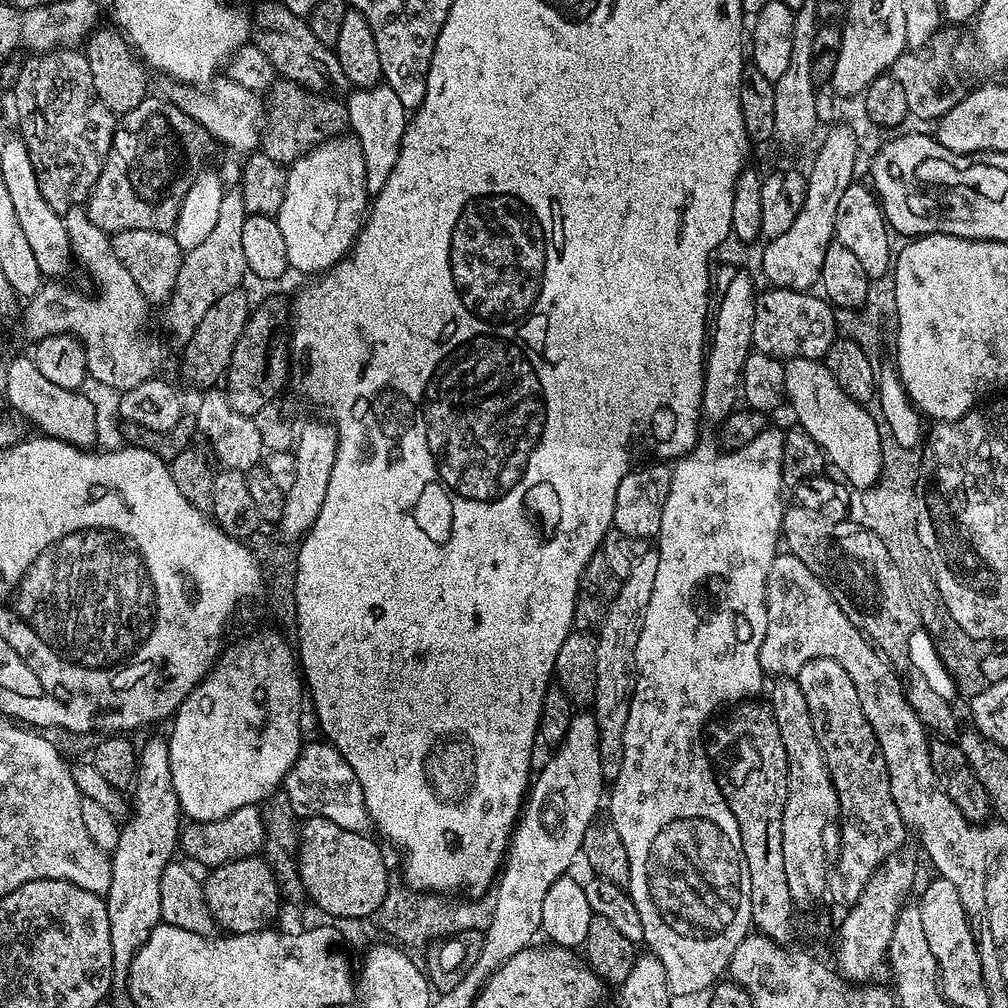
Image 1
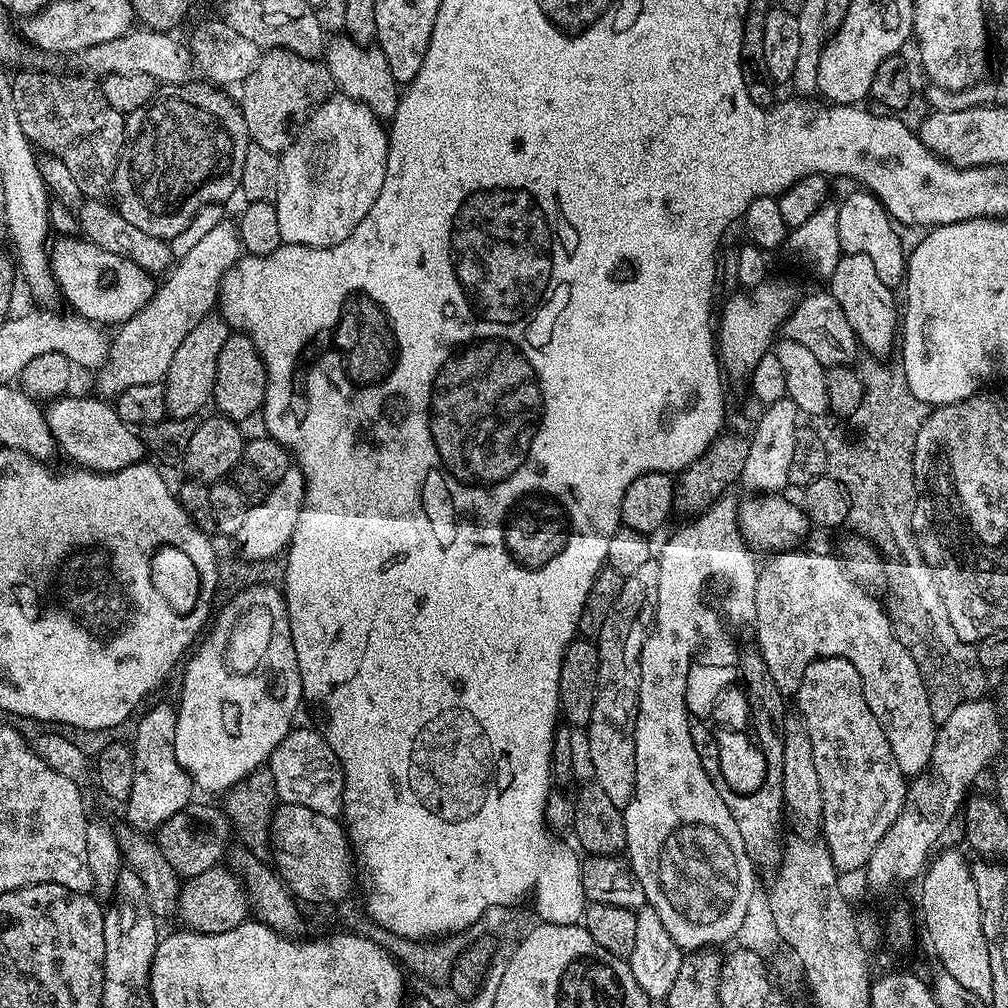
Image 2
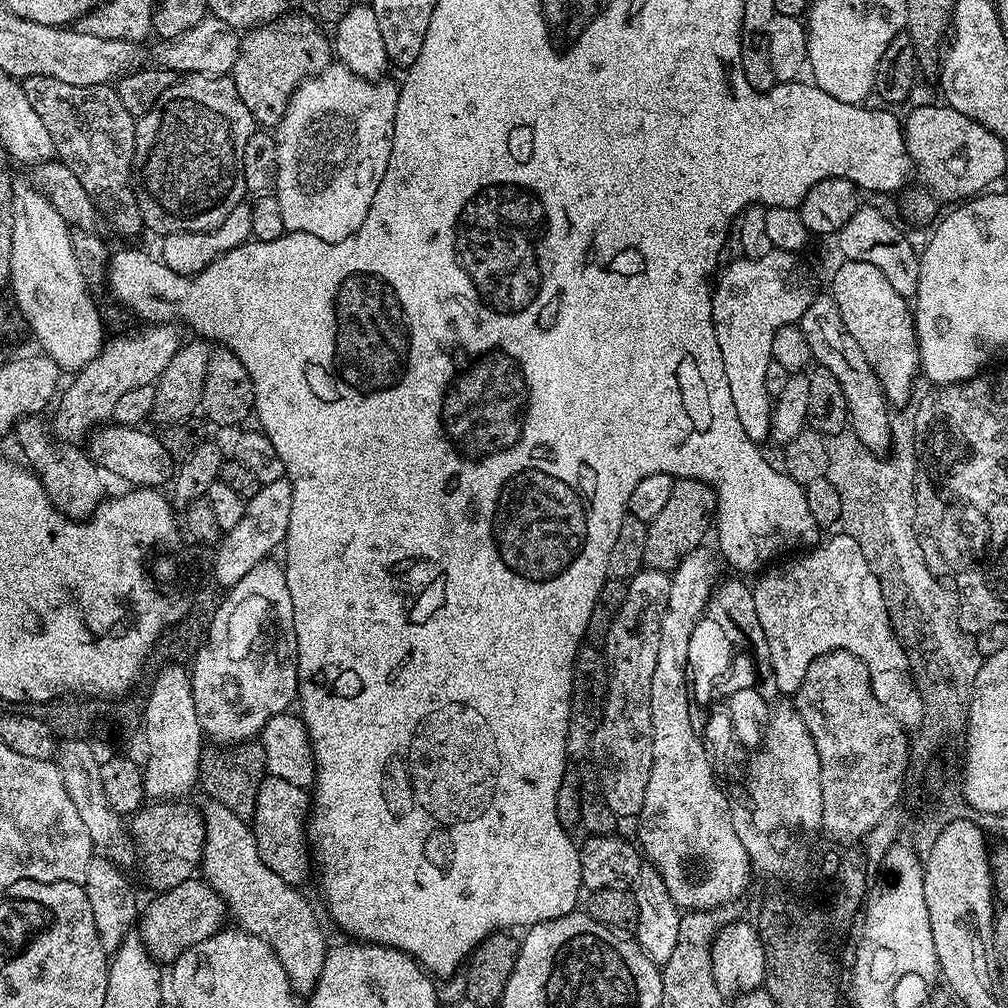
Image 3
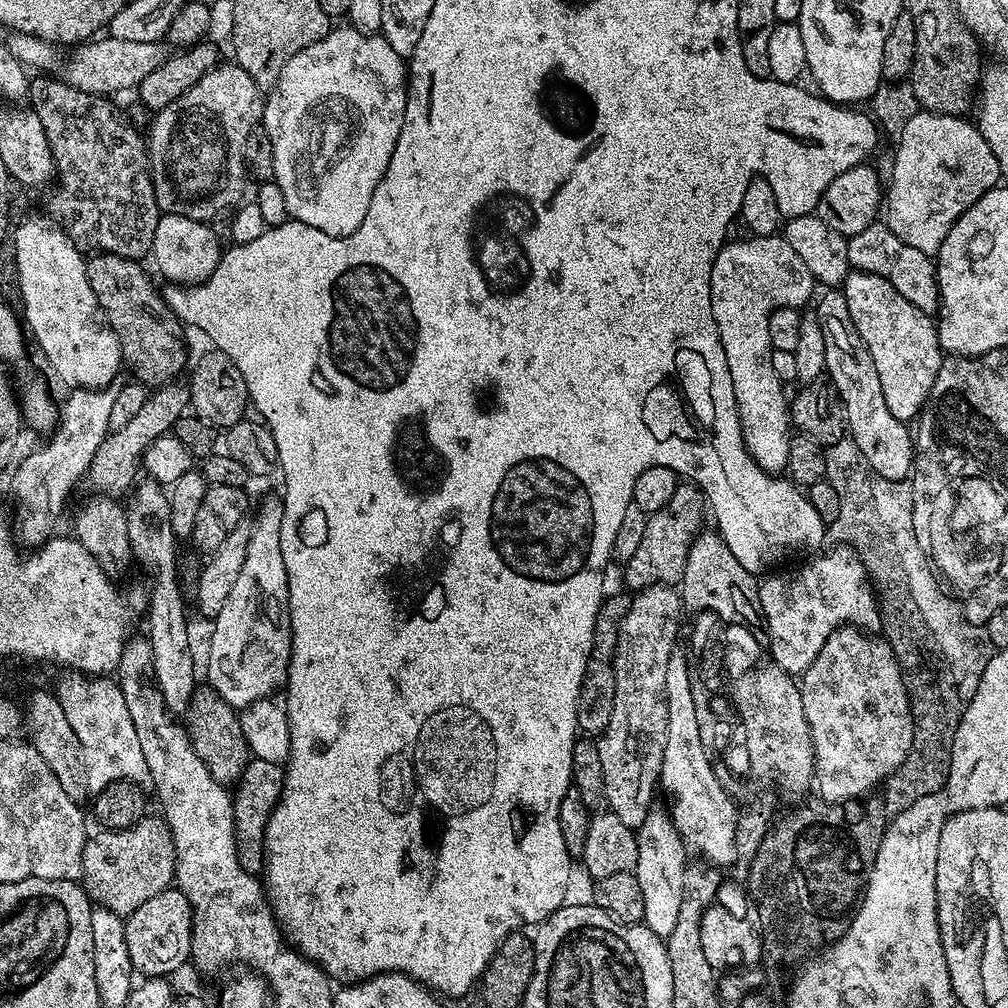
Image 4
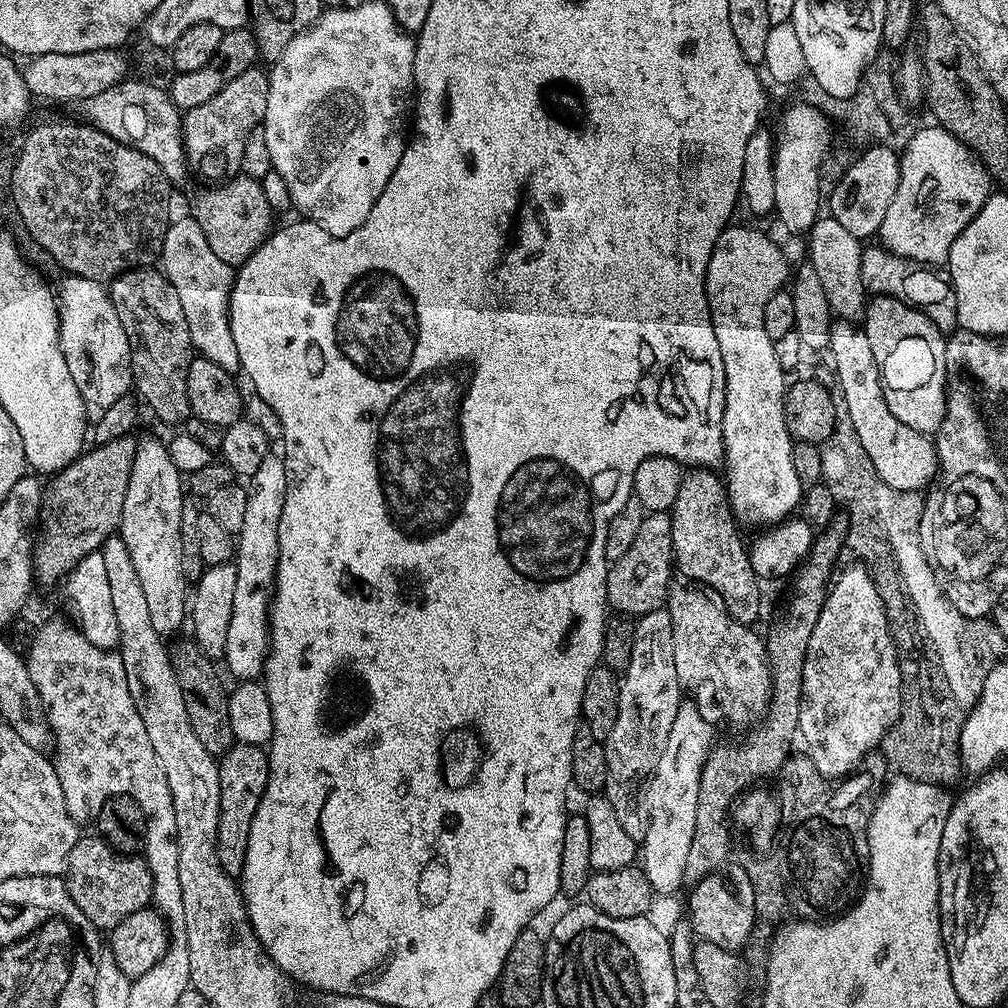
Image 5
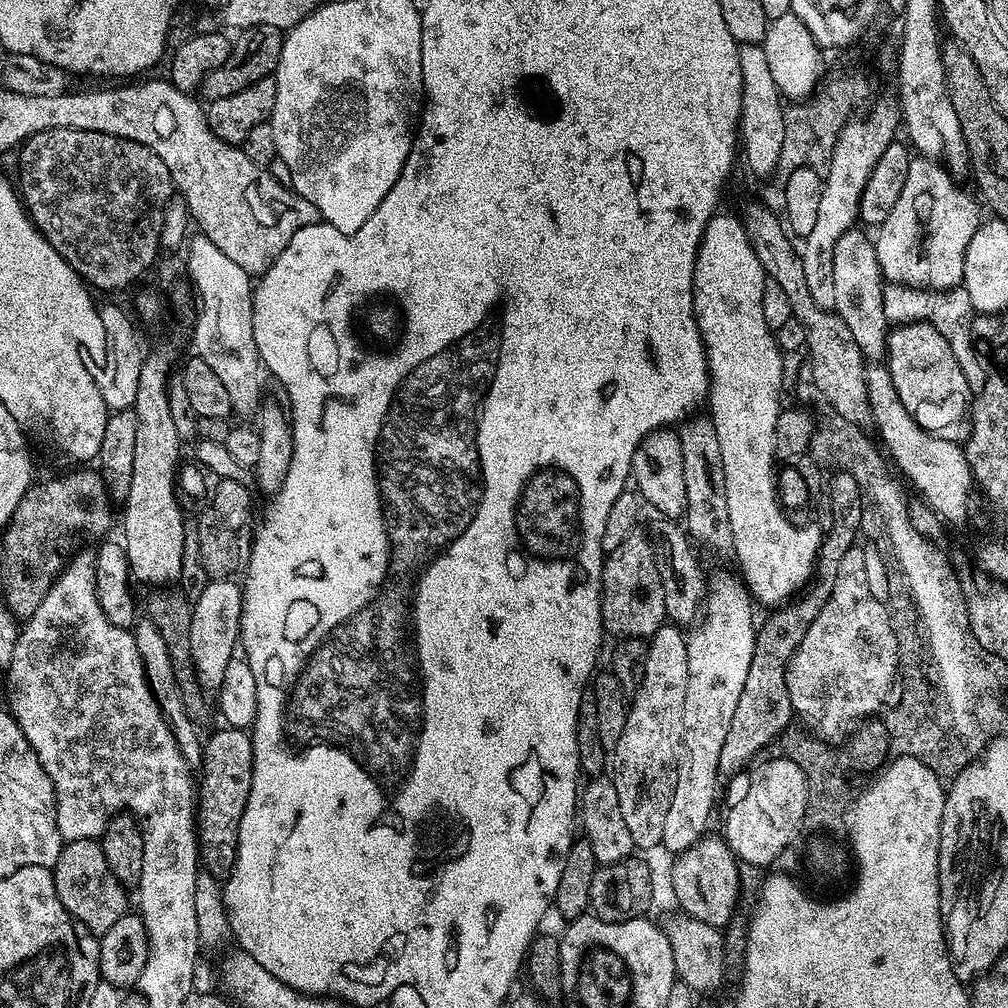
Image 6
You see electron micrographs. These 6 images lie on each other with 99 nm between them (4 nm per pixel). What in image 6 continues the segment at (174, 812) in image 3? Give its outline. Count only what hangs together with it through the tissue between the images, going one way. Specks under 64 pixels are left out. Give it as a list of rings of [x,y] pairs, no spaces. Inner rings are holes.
[[[69,840],[58,854],[58,862],[52,868],[52,877],[62,906],[82,926],[94,933],[102,934],[118,922],[128,911],[129,889],[114,878],[114,870],[106,862],[96,840]]]

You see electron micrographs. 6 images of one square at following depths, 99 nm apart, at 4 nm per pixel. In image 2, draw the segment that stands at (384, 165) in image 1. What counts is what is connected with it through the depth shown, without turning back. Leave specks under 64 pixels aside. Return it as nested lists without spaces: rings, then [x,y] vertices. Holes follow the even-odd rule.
[[[346,34],[335,35],[325,47],[324,64],[343,95],[366,105],[378,118],[391,119],[397,110],[400,86],[393,77],[384,52],[378,46],[355,44]]]

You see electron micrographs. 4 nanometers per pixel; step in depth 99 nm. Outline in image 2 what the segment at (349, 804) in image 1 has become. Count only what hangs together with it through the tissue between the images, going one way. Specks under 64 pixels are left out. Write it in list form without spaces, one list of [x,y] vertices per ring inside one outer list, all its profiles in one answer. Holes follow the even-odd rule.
[[[293,727],[272,752],[266,767],[274,774],[276,798],[280,804],[306,806],[318,814],[339,817],[344,811],[344,771],[323,735],[312,728]]]

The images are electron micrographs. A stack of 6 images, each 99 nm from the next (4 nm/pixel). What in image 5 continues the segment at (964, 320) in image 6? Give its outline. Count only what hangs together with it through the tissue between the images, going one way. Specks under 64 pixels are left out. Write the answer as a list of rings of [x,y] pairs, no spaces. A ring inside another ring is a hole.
[[[883,246],[875,247],[865,247],[862,254],[862,282],[865,293],[872,296],[892,296],[929,316],[940,327],[941,332],[951,334],[957,331],[956,291],[947,275],[935,267],[902,258]]]

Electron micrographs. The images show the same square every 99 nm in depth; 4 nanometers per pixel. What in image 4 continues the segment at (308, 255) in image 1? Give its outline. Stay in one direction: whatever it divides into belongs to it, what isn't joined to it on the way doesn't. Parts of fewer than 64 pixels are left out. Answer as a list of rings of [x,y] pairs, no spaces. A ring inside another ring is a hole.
[[[353,26],[346,28],[333,27],[321,40],[298,50],[286,66],[282,66],[282,74],[278,82],[267,93],[264,101],[264,118],[262,127],[268,132],[274,150],[274,181],[285,194],[286,210],[289,217],[306,226],[314,226],[314,230],[322,230],[322,234],[331,236],[349,236],[362,226],[362,218],[366,218],[366,210],[370,210],[370,202],[374,198],[374,190],[386,174],[386,166],[390,166],[390,158],[394,154],[394,146],[398,142],[398,134],[406,118],[406,102],[408,101],[408,64],[405,57],[394,52],[390,42],[386,42],[383,35],[361,32]]]

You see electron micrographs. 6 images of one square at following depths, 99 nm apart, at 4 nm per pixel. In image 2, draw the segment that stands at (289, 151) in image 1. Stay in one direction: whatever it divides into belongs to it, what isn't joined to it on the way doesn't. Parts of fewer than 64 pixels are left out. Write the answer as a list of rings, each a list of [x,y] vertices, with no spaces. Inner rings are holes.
[[[274,48],[261,55],[256,69],[244,79],[239,92],[240,113],[246,122],[249,141],[259,144],[265,150],[283,154],[296,140],[300,129],[308,123],[314,109],[333,95],[334,83],[330,70],[319,59],[307,60],[298,54],[287,52],[285,48]]]

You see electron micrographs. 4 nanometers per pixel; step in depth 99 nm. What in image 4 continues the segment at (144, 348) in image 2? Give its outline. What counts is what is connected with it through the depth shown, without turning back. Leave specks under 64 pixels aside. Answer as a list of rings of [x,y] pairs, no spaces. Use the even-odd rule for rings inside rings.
[[[78,388],[67,393],[64,404],[59,405],[55,428],[47,437],[48,444],[36,448],[12,472],[12,496],[16,499],[14,536],[21,545],[39,546],[53,539],[56,519],[64,512],[64,503],[76,483],[88,474],[98,446],[110,431],[110,410],[114,406],[116,388]]]

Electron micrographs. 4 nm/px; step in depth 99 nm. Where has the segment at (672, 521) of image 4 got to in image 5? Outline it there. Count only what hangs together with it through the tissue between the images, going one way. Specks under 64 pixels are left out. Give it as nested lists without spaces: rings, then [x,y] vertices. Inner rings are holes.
[[[648,512],[630,550],[620,560],[611,561],[608,570],[608,604],[611,611],[628,618],[653,612],[667,601],[673,583],[672,518],[668,512]]]

